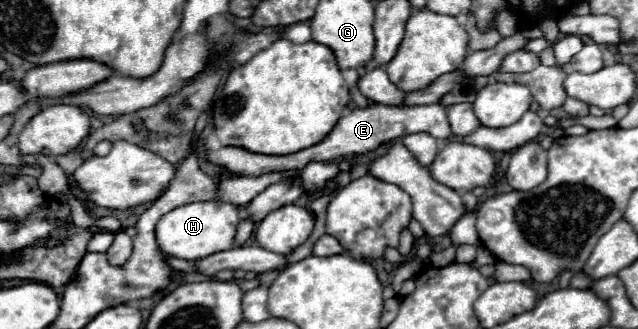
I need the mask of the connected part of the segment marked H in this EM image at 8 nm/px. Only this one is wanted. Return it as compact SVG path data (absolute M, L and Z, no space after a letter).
M208 200L208 202L192 202L174 208L156 224L156 240L162 252L174 258L184 260L200 260L204 256L228 250L234 246L236 226L240 222L240 210L234 204L224 200Z

